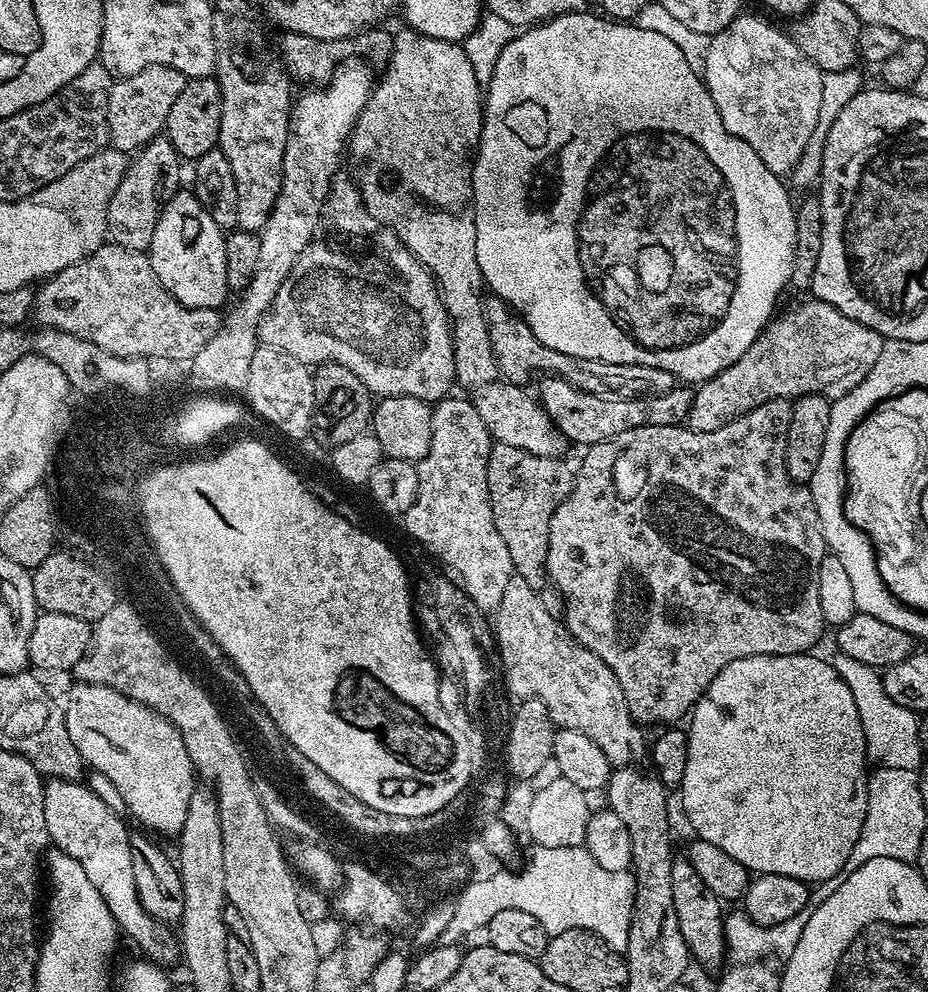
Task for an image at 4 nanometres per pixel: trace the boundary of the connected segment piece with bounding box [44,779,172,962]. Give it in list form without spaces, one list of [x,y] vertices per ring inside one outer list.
[[[49,779],[44,785],[44,809],[48,839],[59,851],[70,854],[86,870],[86,878],[106,902],[116,920],[117,929],[141,948],[152,962],[165,962],[172,956],[172,948],[164,937],[161,925],[142,906],[132,865],[132,841],[128,828],[120,816],[84,782]]]

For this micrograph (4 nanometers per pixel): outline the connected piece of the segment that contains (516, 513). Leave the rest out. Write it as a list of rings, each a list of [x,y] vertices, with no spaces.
[[[493,443],[486,466],[486,486],[494,526],[498,526],[498,534],[502,534],[506,550],[510,550],[513,573],[537,590],[546,584],[544,567],[550,542],[550,518],[554,518],[554,510],[558,510],[572,489],[574,472],[564,462],[554,456],[539,456],[518,450],[518,446]]]

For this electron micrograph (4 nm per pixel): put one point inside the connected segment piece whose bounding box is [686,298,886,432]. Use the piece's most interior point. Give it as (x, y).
(813, 349)

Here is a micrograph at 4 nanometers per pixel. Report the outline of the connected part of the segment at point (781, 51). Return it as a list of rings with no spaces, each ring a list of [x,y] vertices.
[[[741,14],[711,37],[702,81],[722,118],[722,126],[749,144],[766,162],[766,170],[787,177],[796,168],[822,106],[824,73],[798,46],[791,35],[760,16]]]

